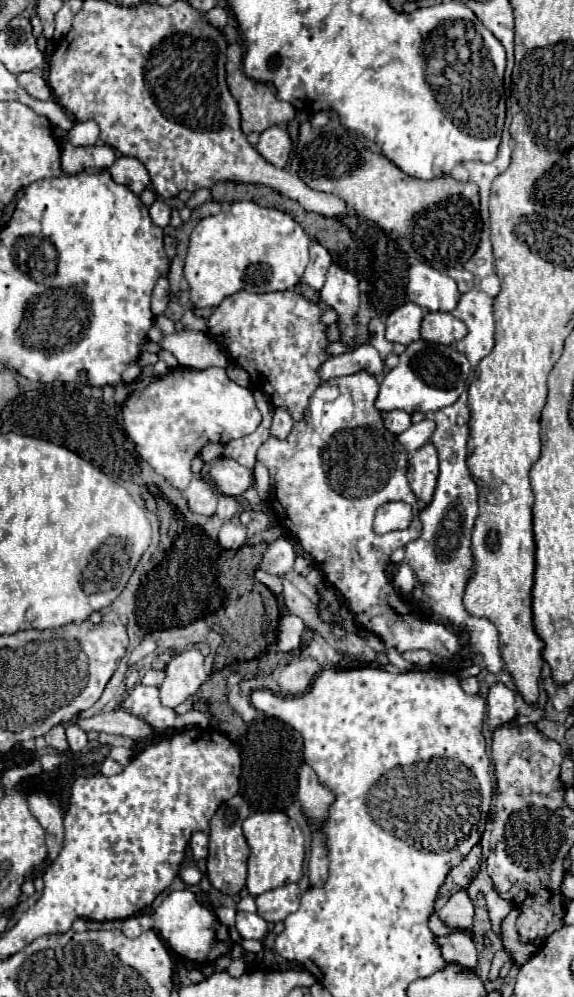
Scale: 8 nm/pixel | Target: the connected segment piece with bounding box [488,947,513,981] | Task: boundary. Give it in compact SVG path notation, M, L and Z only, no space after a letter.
M503 947L494 955L488 979L490 981L494 981L495 979L497 979L502 966L508 961L513 961L512 955Z

